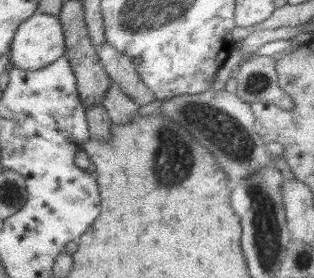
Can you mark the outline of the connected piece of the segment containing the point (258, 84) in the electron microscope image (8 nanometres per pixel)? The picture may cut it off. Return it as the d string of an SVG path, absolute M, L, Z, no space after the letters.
M252 56L242 61L236 69L237 92L245 103L273 102L284 110L291 109L291 97L278 84L276 60L272 56Z

